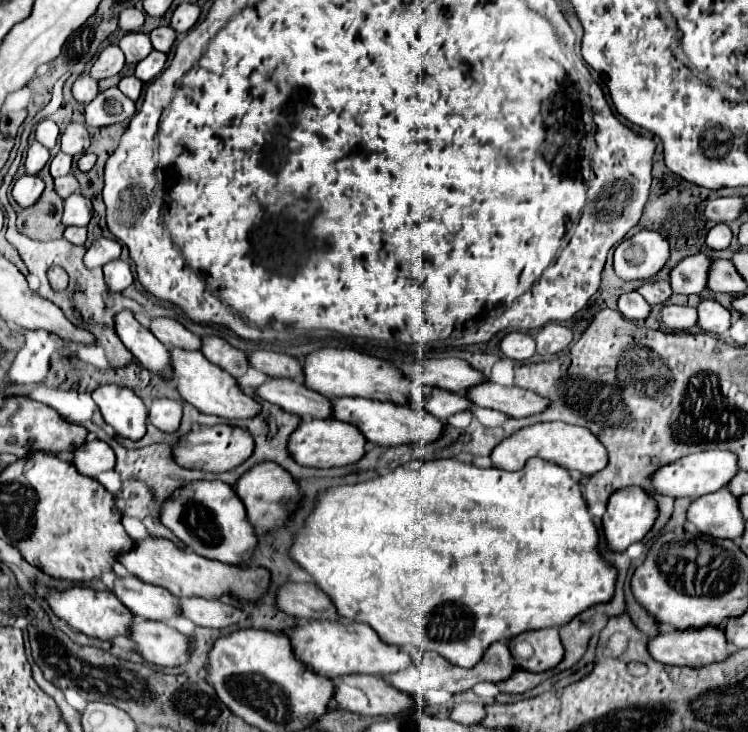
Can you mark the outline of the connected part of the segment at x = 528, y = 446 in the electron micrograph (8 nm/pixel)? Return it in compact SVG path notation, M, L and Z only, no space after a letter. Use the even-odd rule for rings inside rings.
M537 422L537 424L525 426L515 434L507 436L505 440L501 440L491 452L493 466L501 470L521 470L525 462L533 456L549 460L563 468L575 468L581 474L595 474L607 466L605 446L587 428L565 424L565 422Z

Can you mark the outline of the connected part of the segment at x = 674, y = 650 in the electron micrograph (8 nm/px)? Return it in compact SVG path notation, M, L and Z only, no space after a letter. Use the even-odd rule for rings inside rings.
M721 626L661 632L649 640L647 650L657 662L671 666L705 666L729 654Z

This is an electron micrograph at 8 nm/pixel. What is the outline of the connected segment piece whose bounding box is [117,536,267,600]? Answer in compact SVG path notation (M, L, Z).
M145 538L135 540L133 548L117 558L133 576L143 582L167 588L173 596L201 596L201 598L219 598L223 594L235 594L243 600L255 600L267 590L267 570L263 568L239 568L227 566L217 560L203 558L195 552L177 548L171 540L165 538Z

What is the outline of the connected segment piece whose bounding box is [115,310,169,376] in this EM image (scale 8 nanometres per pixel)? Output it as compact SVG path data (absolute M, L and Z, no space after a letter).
M121 310L119 316L115 316L115 330L121 342L131 350L131 354L147 368L147 370L159 370L165 376L169 376L169 350L163 346L149 328L143 328L131 310Z

